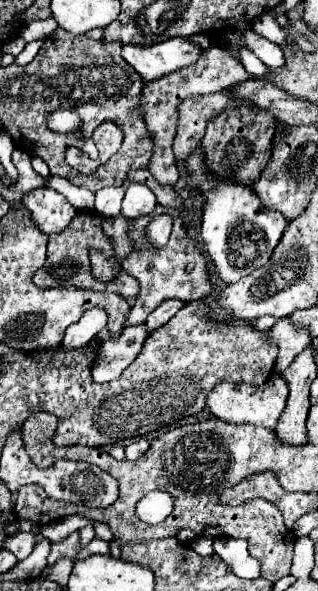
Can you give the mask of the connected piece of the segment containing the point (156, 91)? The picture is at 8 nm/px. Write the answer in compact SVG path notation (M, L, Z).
M209 46L203 56L199 58L197 64L181 68L177 72L171 72L167 76L163 76L161 80L153 80L147 82L143 86L143 114L149 126L149 132L153 136L155 142L155 150L153 150L153 158L151 158L151 174L161 182L161 184L169 184L173 186L179 180L179 172L175 166L175 156L171 150L173 144L173 136L177 130L177 106L183 98L187 96L195 96L195 94L211 94L215 90L223 90L231 84L243 82L243 80L253 80L255 76L245 72L243 64L231 56L231 52L227 52L227 48L219 48L219 46Z

